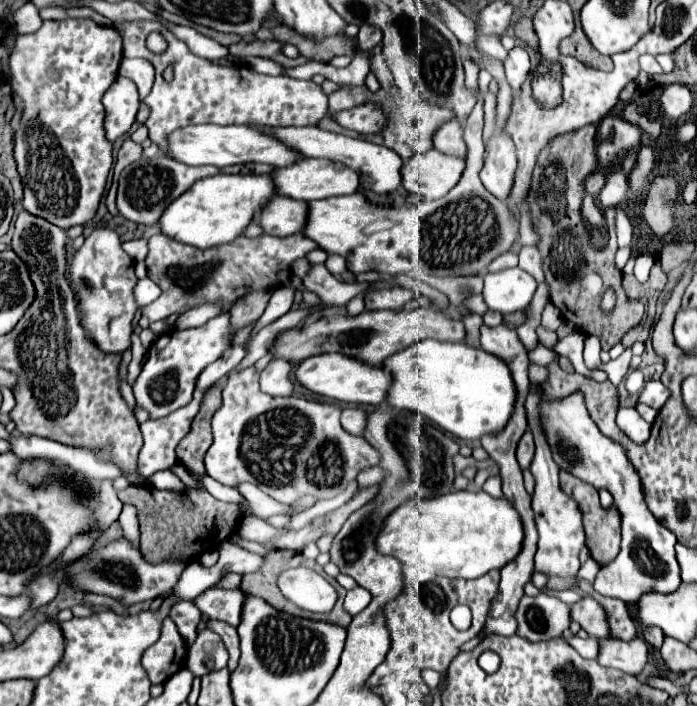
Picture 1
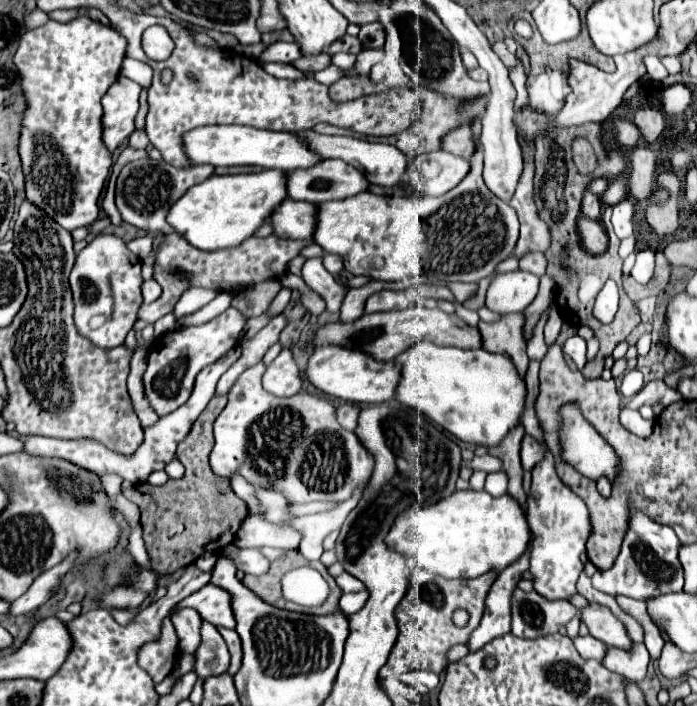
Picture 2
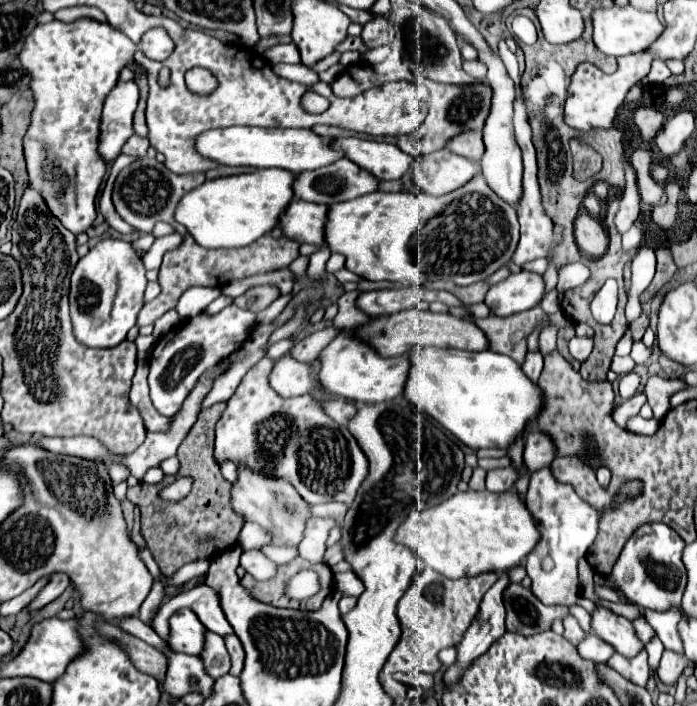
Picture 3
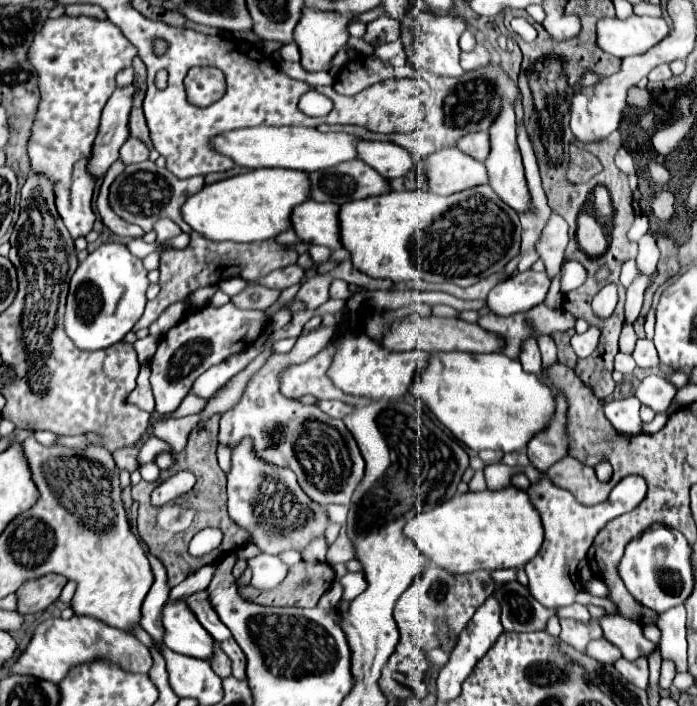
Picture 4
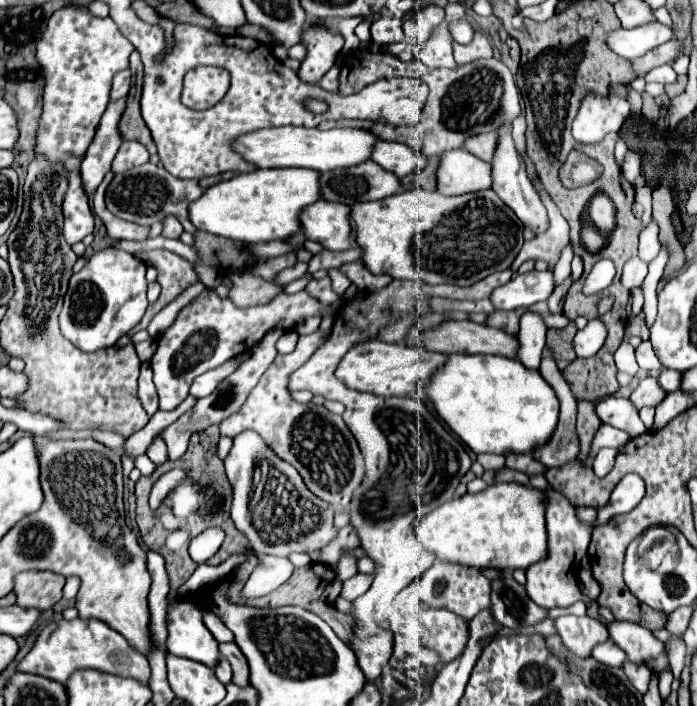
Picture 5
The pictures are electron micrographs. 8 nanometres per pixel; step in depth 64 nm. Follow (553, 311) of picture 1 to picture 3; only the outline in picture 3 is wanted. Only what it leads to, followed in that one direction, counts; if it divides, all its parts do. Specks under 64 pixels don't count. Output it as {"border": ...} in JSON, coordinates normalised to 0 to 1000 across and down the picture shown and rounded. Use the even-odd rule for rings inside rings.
{"border":[[[789,462],[786,467],[778,467],[772,487],[775,487],[775,501],[778,501],[778,504],[795,499],[795,496],[798,496],[798,465]]]}

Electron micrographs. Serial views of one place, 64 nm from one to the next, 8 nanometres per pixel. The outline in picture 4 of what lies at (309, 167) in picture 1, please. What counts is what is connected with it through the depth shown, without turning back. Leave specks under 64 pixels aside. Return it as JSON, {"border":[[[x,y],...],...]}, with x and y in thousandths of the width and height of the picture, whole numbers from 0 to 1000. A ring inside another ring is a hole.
{"border":[[[505,227],[445,246],[448,283],[496,289],[560,272],[560,255],[537,244],[525,229]]]}

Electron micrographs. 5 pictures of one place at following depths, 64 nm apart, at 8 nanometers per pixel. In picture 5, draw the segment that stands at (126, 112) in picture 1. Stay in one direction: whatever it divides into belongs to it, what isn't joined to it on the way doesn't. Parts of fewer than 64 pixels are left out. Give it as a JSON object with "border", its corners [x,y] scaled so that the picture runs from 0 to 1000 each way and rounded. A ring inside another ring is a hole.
{"border":[[[178,139],[169,144],[158,144],[143,178],[138,184],[138,193],[115,232],[115,249],[118,249],[118,266],[123,278],[129,280],[141,261],[146,261],[149,249],[158,244],[158,232],[175,204],[175,195],[169,190],[169,170],[178,156]]]}

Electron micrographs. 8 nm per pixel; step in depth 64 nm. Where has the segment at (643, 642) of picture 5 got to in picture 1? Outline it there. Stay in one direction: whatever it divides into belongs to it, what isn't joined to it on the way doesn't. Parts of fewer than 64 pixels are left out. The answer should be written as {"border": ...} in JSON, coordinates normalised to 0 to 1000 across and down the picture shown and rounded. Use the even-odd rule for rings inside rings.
{"border":[[[835,847],[829,856],[821,858],[821,878],[826,878],[846,901],[858,907],[881,904],[872,884],[869,864],[864,861],[864,856],[858,856],[849,847]]]}

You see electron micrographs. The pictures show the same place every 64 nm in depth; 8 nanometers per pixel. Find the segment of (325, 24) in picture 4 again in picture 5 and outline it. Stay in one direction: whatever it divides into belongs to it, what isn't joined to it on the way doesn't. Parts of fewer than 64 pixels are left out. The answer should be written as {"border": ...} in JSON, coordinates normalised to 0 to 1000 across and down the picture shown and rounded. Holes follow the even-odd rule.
{"border":[[[439,37],[433,42],[433,62],[442,68],[442,79],[433,85],[428,110],[439,119],[456,119],[459,110],[479,93],[494,57],[482,42]]]}

